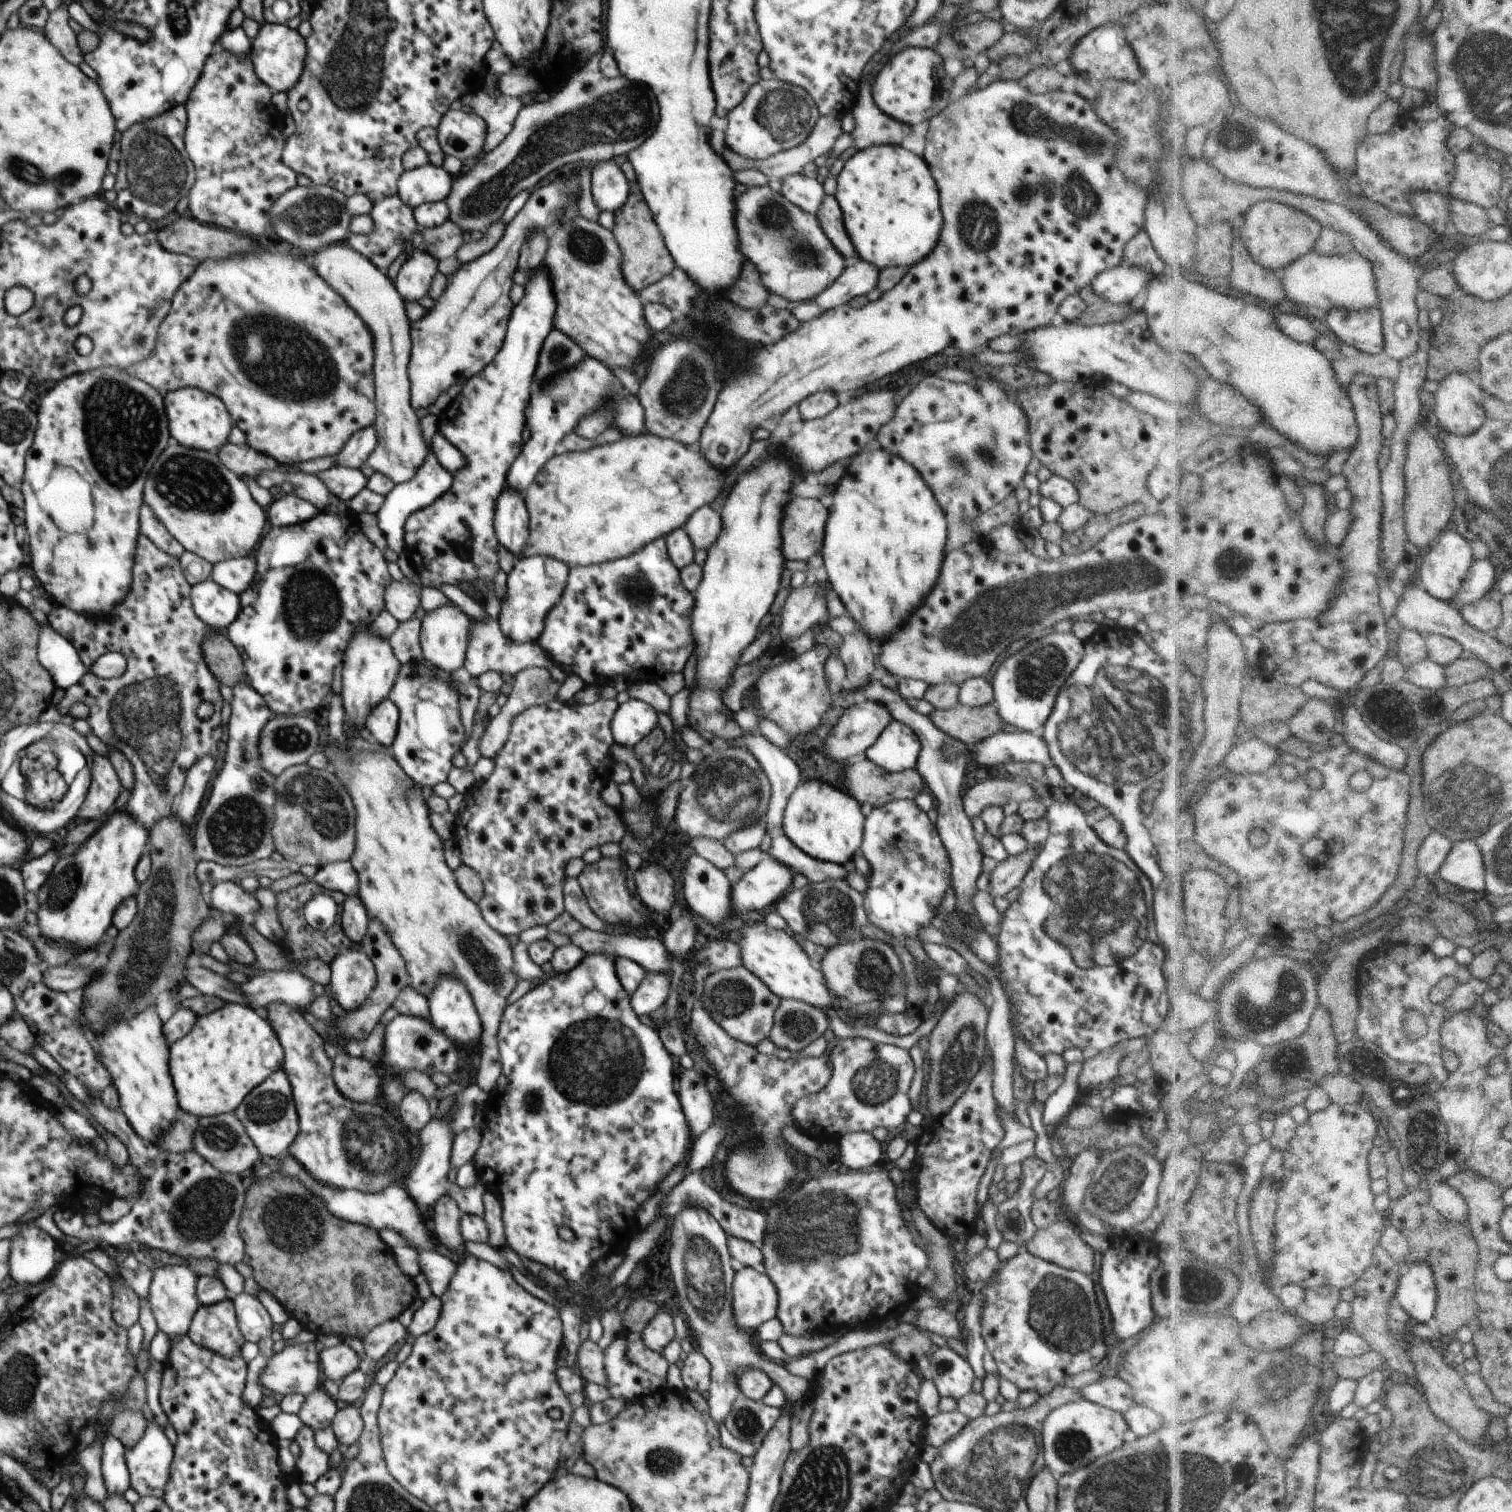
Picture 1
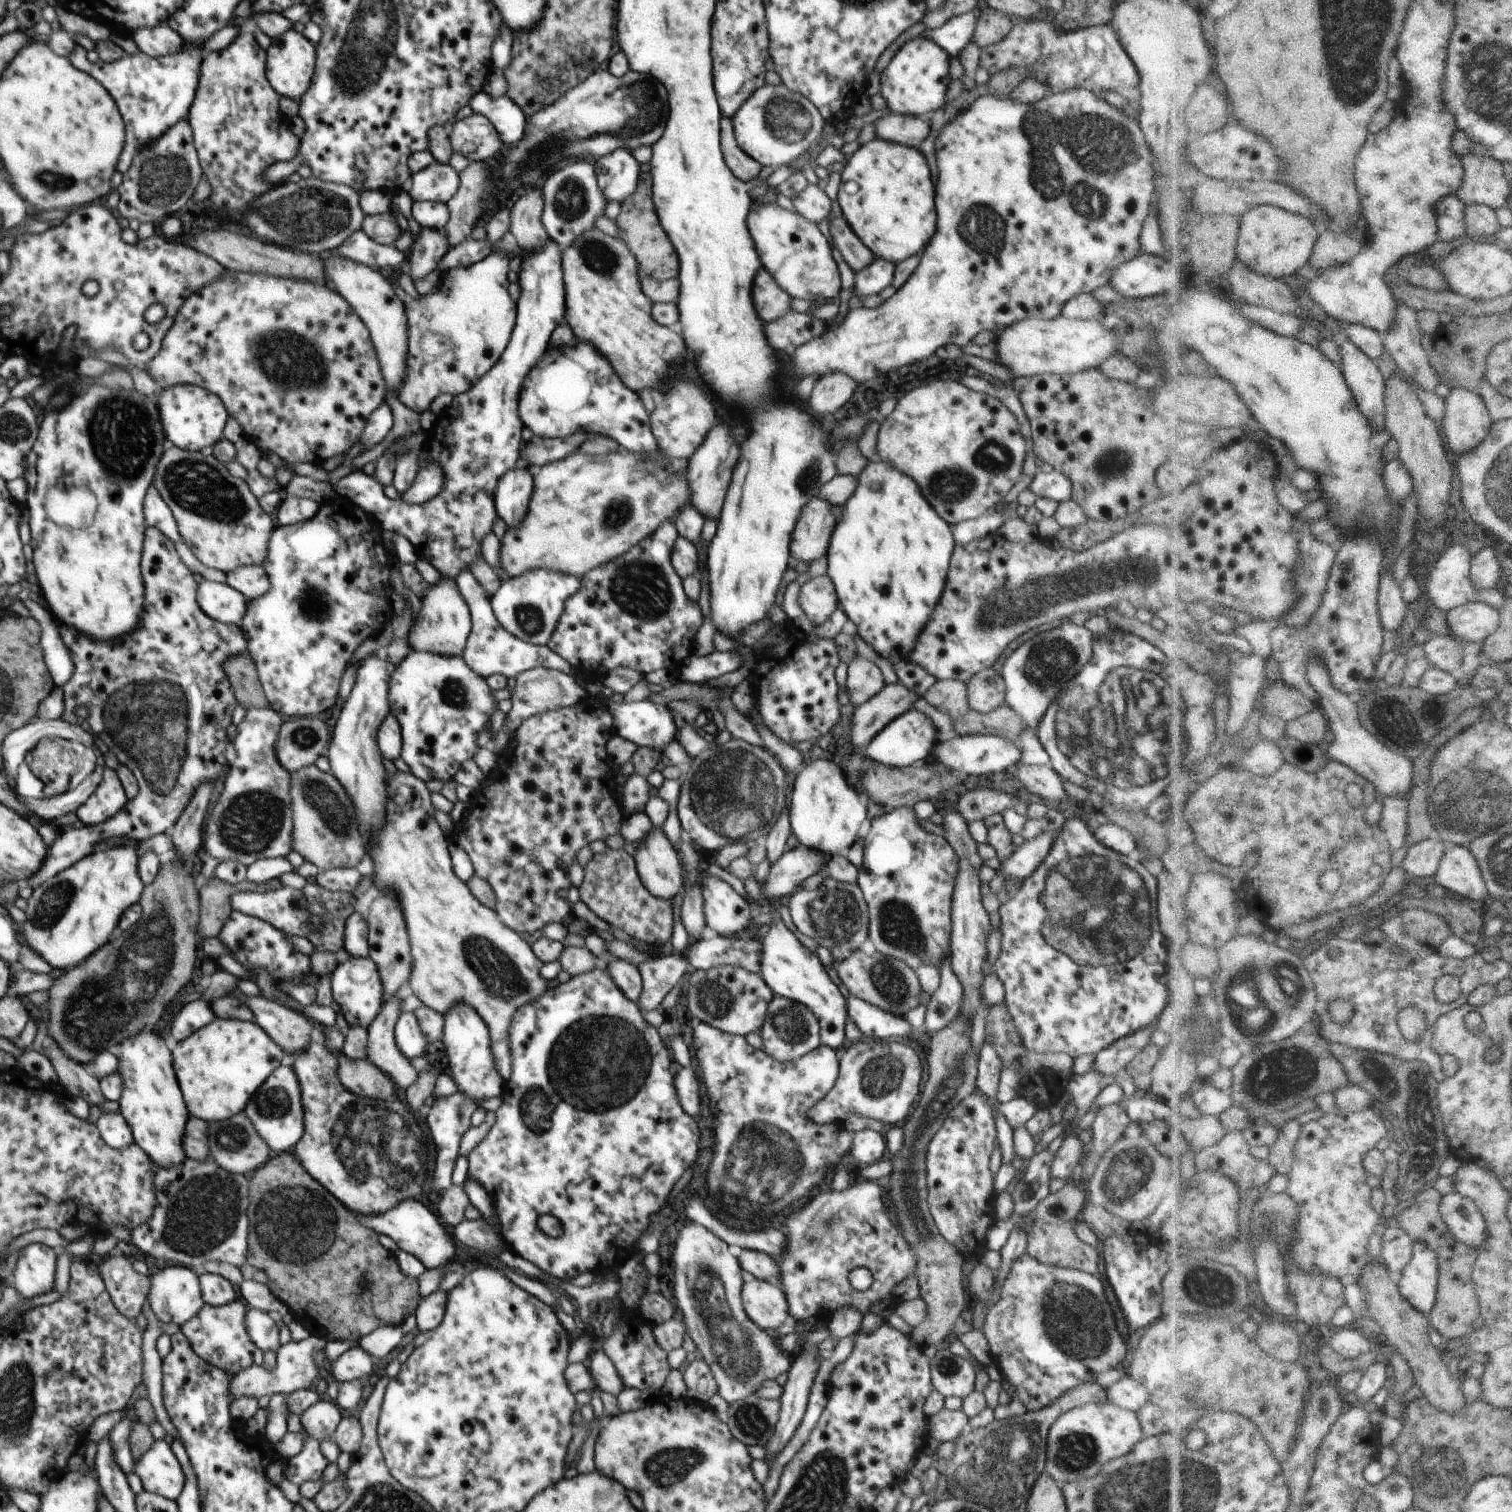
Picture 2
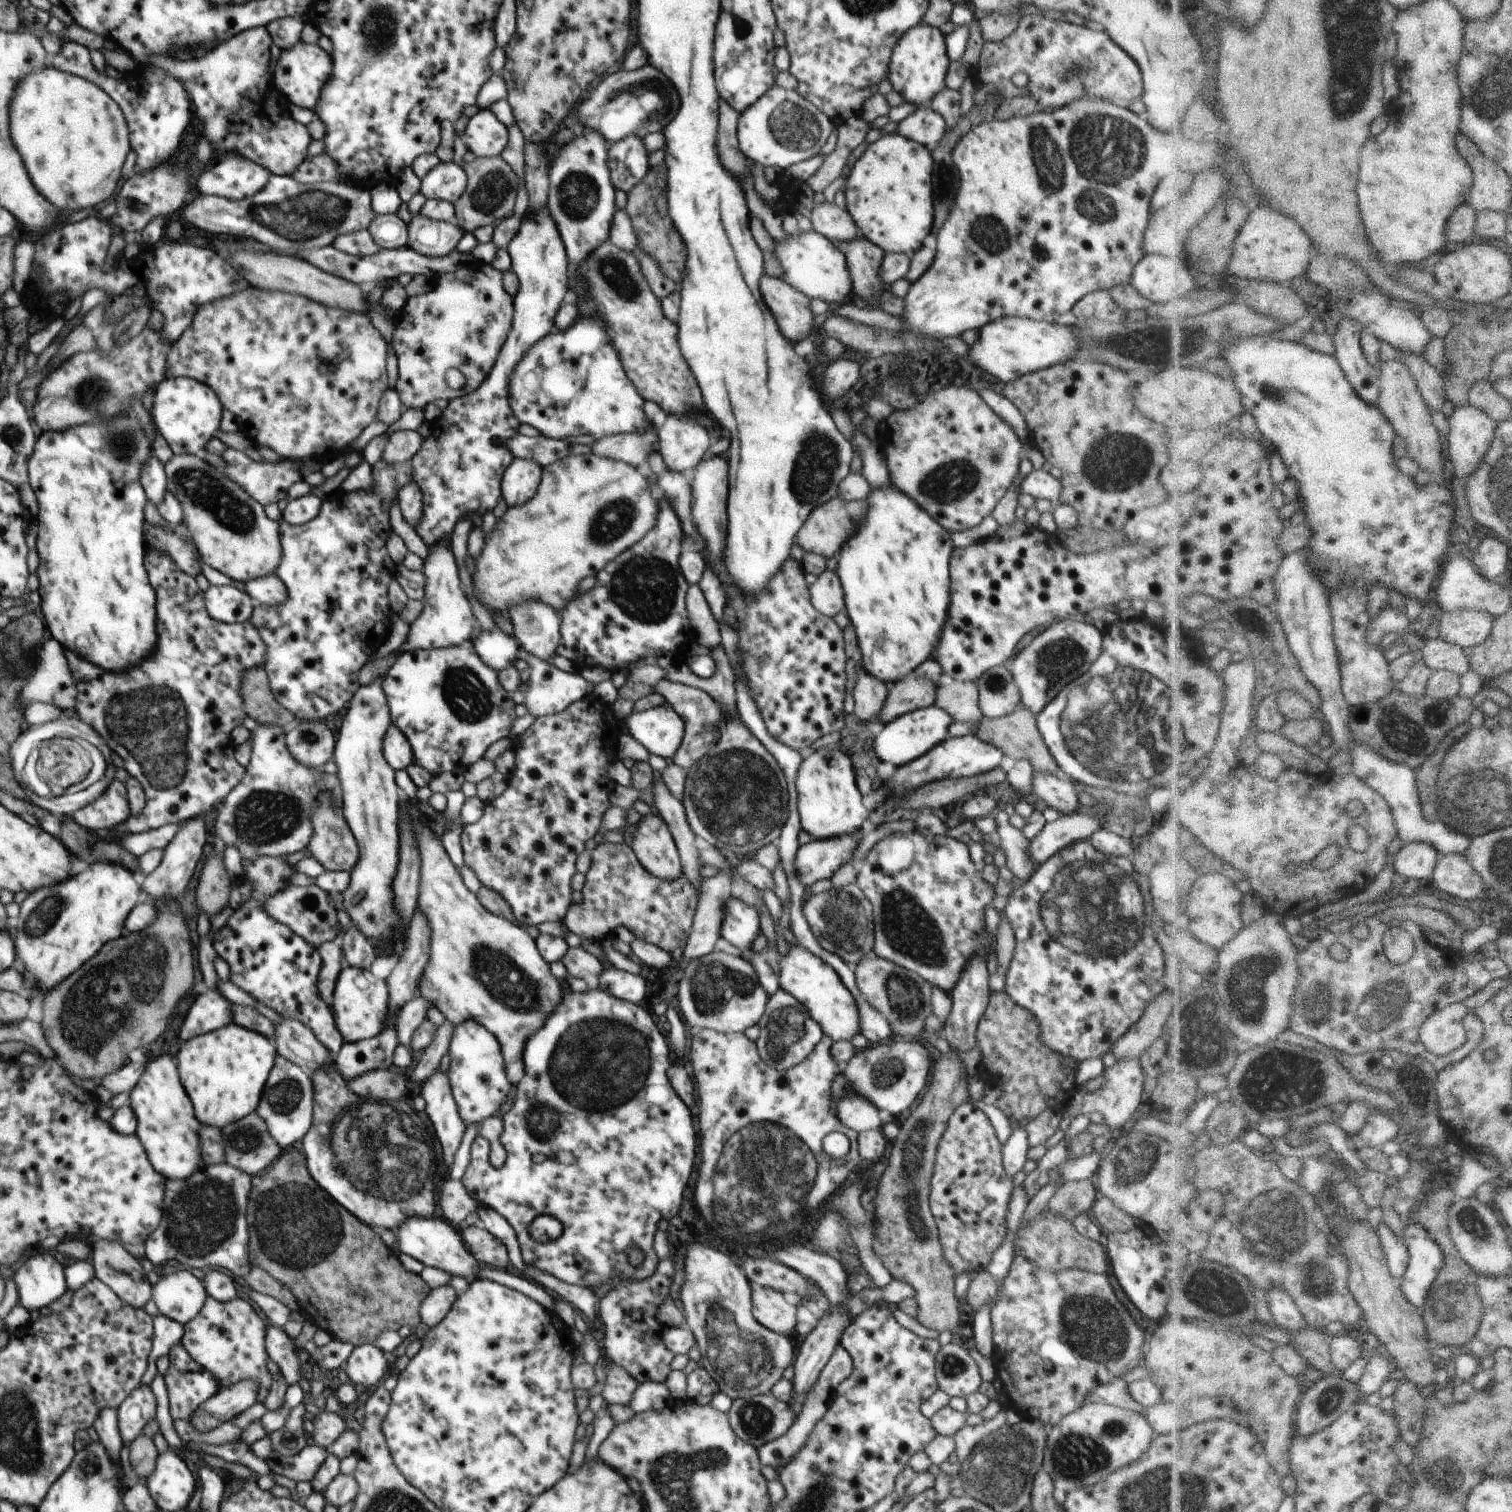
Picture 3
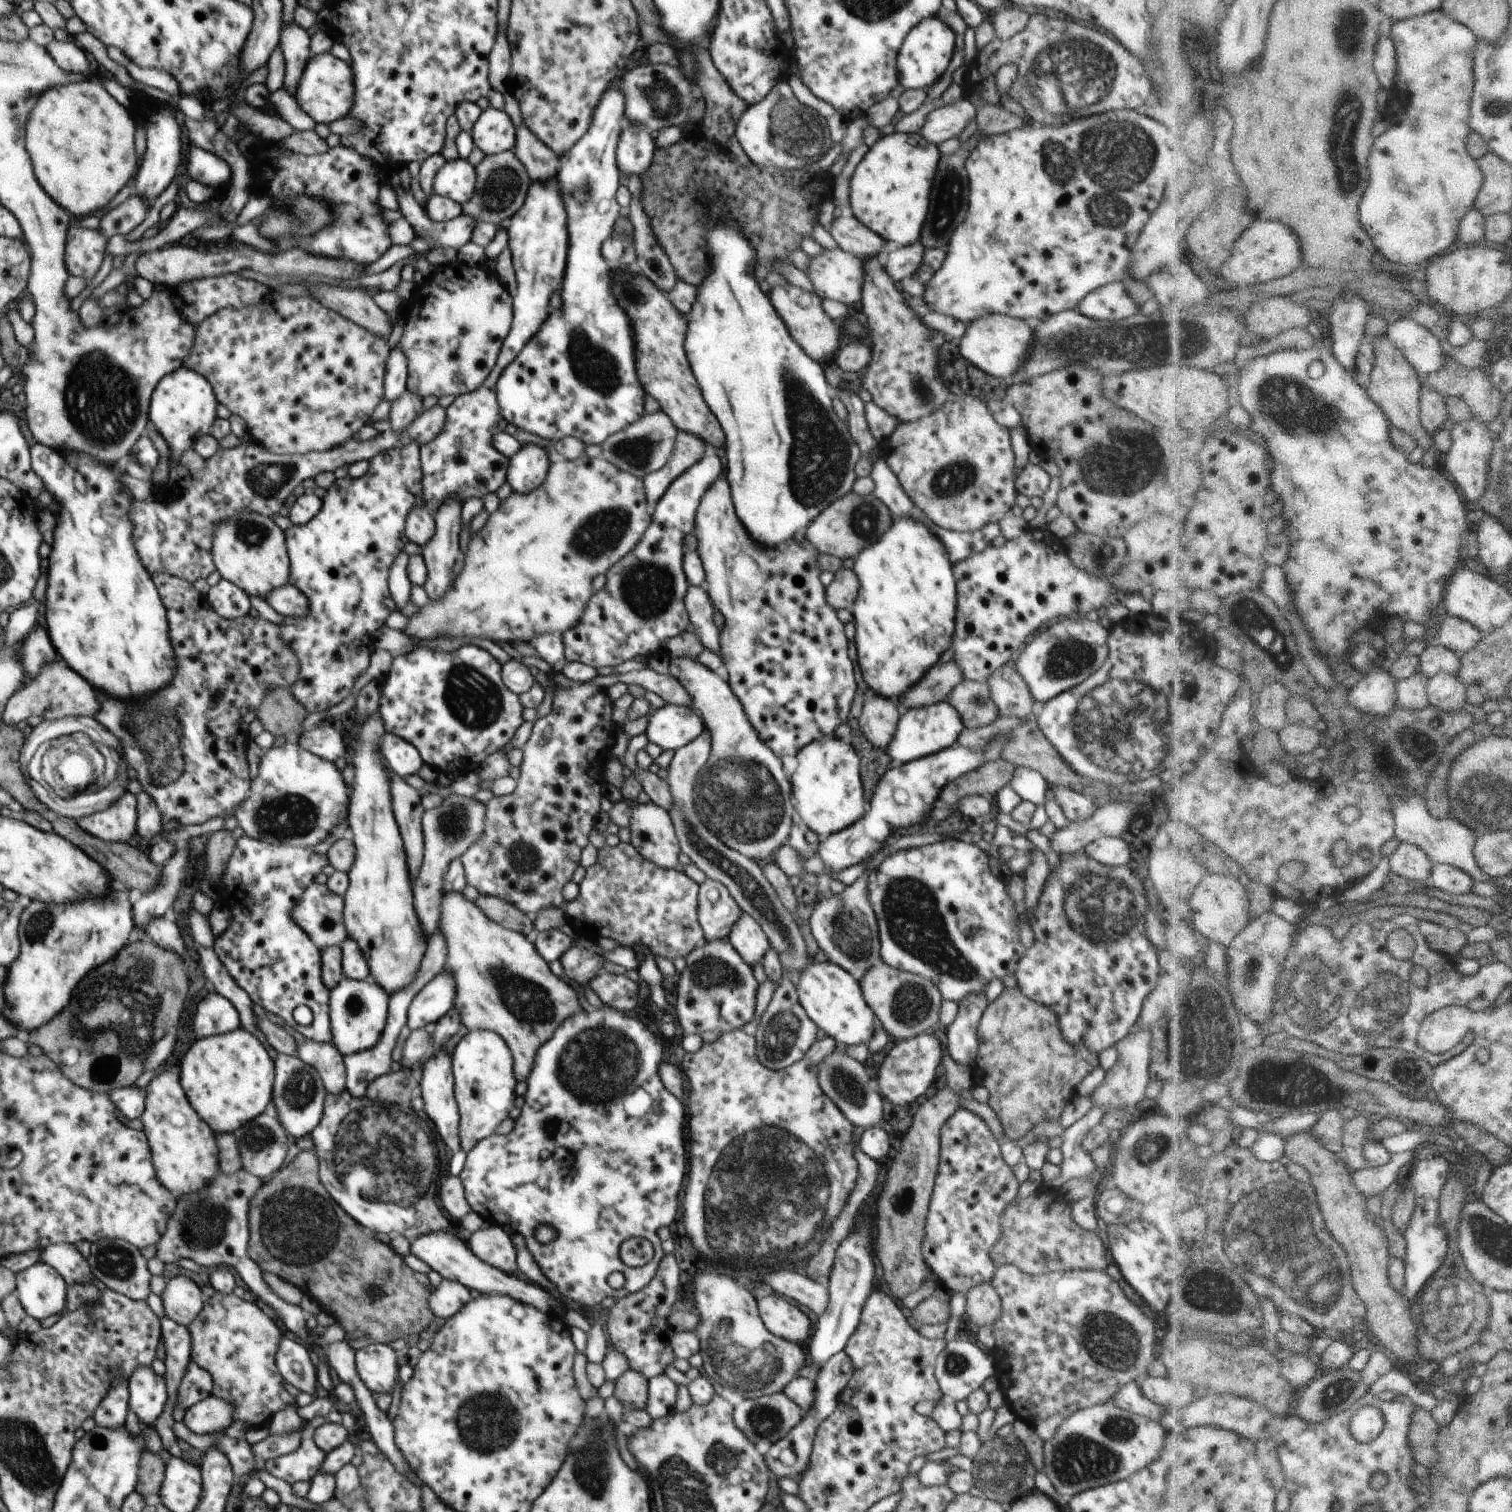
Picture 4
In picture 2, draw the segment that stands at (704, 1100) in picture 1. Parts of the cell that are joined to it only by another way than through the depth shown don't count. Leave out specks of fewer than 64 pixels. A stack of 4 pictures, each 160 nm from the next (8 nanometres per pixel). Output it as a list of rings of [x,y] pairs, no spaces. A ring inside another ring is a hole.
[[[675,1067],[674,1088],[682,1108],[690,1116],[700,1112],[700,1081],[692,1067]]]

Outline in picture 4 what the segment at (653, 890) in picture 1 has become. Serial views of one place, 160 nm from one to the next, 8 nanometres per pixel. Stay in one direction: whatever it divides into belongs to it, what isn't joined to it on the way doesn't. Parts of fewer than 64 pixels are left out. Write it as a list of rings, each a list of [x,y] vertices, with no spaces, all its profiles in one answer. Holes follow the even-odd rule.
[[[655,802],[638,803],[631,809],[628,826],[631,845],[646,859],[663,869],[674,869],[681,848],[669,812]]]

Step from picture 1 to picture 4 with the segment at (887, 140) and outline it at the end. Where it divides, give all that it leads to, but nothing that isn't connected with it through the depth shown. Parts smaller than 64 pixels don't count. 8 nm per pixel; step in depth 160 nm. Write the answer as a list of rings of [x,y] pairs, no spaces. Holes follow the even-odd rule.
[[[962,98],[952,105],[934,109],[926,117],[919,133],[928,142],[939,145],[948,139],[958,138],[976,115],[976,107],[968,99]]]

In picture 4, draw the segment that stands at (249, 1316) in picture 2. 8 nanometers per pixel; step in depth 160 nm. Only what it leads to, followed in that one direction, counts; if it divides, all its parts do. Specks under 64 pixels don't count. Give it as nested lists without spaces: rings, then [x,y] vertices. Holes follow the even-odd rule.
[[[282,1337],[275,1361],[285,1382],[311,1395],[323,1393],[317,1382],[316,1362],[302,1344]]]

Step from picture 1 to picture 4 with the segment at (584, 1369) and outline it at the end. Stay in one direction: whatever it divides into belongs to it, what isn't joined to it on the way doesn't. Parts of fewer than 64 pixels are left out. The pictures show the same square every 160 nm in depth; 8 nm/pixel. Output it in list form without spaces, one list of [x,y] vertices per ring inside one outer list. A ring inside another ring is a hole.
[[[631,1368],[615,1380],[615,1396],[623,1404],[624,1412],[646,1408],[649,1380]]]

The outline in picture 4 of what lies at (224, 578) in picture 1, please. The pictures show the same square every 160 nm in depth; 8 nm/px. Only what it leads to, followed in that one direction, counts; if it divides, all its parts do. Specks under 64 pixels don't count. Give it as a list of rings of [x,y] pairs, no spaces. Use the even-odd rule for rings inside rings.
[[[291,583],[274,589],[264,600],[266,600],[276,612],[285,617],[302,618],[306,617],[309,613],[308,597]]]

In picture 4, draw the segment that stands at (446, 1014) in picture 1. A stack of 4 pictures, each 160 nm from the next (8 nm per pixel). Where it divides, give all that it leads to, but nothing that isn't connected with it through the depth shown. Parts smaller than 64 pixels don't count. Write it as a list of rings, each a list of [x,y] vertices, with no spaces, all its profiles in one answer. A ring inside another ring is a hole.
[[[488,1029],[470,1031],[454,1047],[451,1054],[454,1077],[454,1094],[459,1110],[459,1141],[464,1152],[470,1152],[482,1139],[496,1134],[495,1130],[508,1118],[508,1113],[519,1100],[514,1088],[518,1082],[514,1072],[512,1053],[506,1041]]]

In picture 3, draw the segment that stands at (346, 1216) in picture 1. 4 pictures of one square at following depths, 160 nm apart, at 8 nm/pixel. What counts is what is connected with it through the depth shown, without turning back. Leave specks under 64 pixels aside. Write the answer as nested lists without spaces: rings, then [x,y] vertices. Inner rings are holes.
[[[439,1215],[429,1219],[420,1216],[410,1217],[394,1234],[398,1237],[401,1252],[419,1260],[425,1267],[436,1267],[451,1274],[452,1277],[464,1277],[469,1281],[479,1278],[479,1262],[469,1250],[466,1250],[460,1229],[446,1222]]]

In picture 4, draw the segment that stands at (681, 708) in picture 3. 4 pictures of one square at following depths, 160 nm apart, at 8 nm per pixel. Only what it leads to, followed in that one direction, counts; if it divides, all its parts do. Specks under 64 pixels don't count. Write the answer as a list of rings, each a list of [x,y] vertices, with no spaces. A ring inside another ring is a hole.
[[[650,668],[640,671],[633,670],[627,673],[614,673],[607,676],[598,675],[588,683],[596,683],[606,690],[609,686],[618,682],[639,684],[645,690],[658,694],[667,705],[692,706],[692,697],[686,689],[670,674],[663,674]],[[705,728],[705,732],[697,739],[674,751],[672,761],[667,768],[668,776],[665,781],[673,796],[673,807],[669,815],[676,826],[675,831],[681,851],[706,874],[708,879],[724,884],[743,912],[758,921],[770,941],[771,948],[778,953],[781,967],[787,970],[787,976],[795,981],[798,974],[812,964],[806,951],[806,938],[802,932],[804,928],[796,923],[795,916],[782,904],[778,893],[764,876],[762,865],[725,845],[708,830],[708,826],[705,826],[698,814],[695,804],[695,782],[710,753],[711,736],[709,730]]]

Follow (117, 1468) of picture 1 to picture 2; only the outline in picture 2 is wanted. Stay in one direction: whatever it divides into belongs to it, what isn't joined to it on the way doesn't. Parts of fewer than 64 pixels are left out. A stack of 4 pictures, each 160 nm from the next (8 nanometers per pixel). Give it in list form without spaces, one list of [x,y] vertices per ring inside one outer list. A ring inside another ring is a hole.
[[[131,1408],[129,1414],[115,1424],[109,1432],[109,1439],[115,1461],[119,1468],[126,1474],[134,1471],[133,1468],[135,1467],[135,1458],[131,1453],[129,1434],[136,1420],[135,1411]]]

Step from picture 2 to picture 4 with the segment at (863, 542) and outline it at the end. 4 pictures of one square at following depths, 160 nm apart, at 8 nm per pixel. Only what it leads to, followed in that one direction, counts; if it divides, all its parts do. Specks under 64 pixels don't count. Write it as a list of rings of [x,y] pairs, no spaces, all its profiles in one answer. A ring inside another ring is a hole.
[[[893,518],[892,526],[889,527],[888,532],[885,532],[871,547],[861,550],[854,560],[853,571],[858,576],[860,586],[851,613],[853,614],[853,623],[856,627],[855,645],[859,666],[866,684],[876,695],[886,697],[887,699],[896,696],[900,700],[900,696],[916,685],[934,665],[940,662],[941,656],[951,647],[953,642],[955,614],[957,611],[957,588],[953,575],[953,564],[949,561],[949,554],[940,542],[940,539],[927,526],[924,526],[924,523],[911,518]]]

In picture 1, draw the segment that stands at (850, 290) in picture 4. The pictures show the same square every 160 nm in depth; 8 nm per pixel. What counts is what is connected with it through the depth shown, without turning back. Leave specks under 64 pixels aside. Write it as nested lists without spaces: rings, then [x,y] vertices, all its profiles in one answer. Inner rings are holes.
[[[768,184],[763,187],[749,187],[744,194],[737,194],[735,225],[740,234],[740,250],[748,261],[757,266],[764,286],[771,294],[780,295],[789,301],[811,302],[826,288],[831,287],[842,274],[847,264],[823,231],[816,215],[804,212],[792,204],[781,193],[774,192]]]

